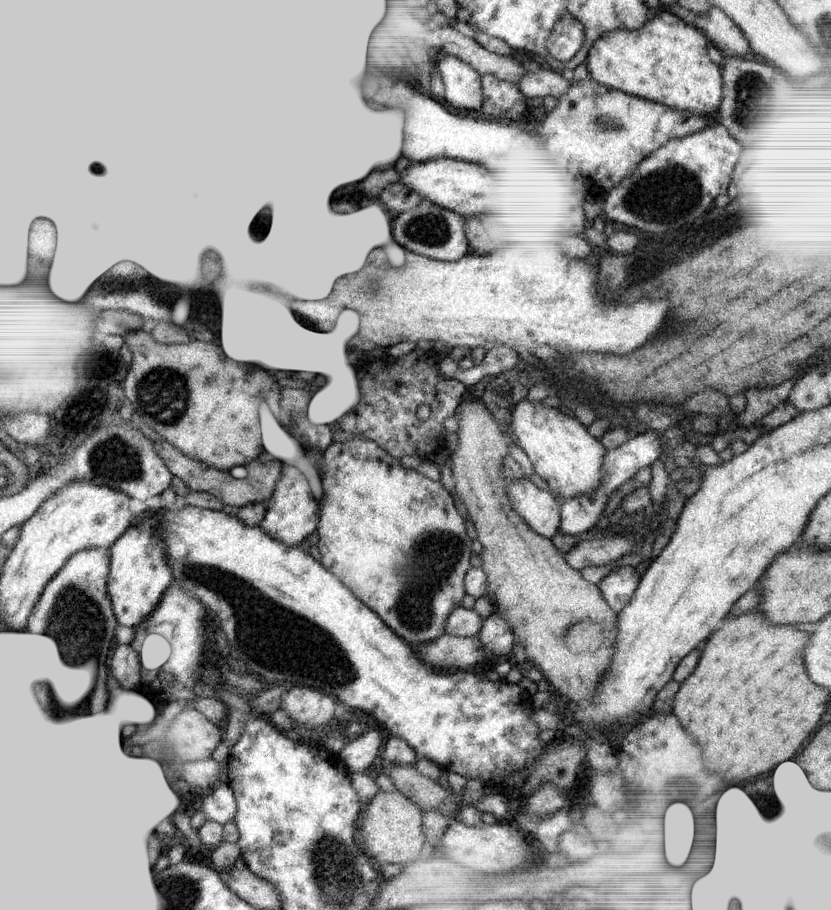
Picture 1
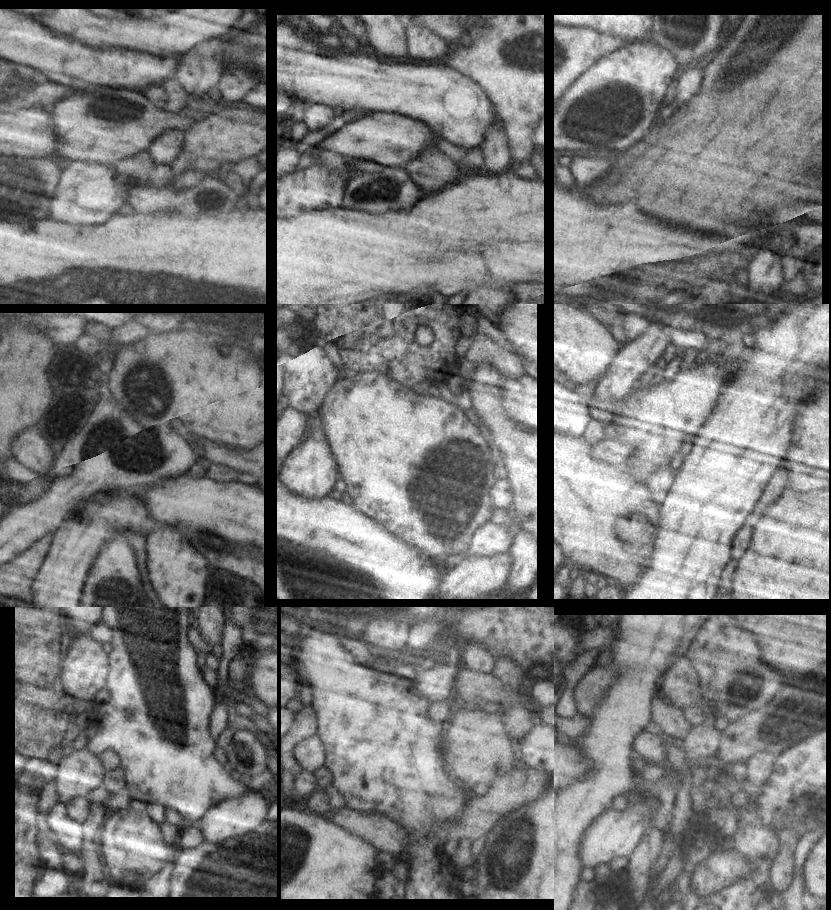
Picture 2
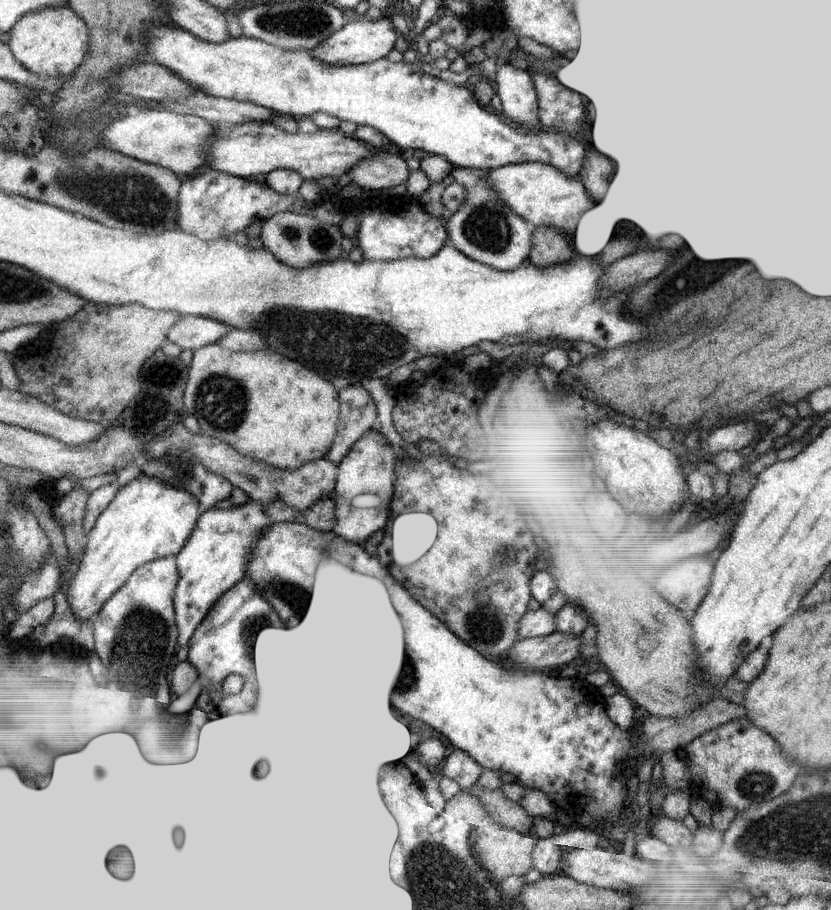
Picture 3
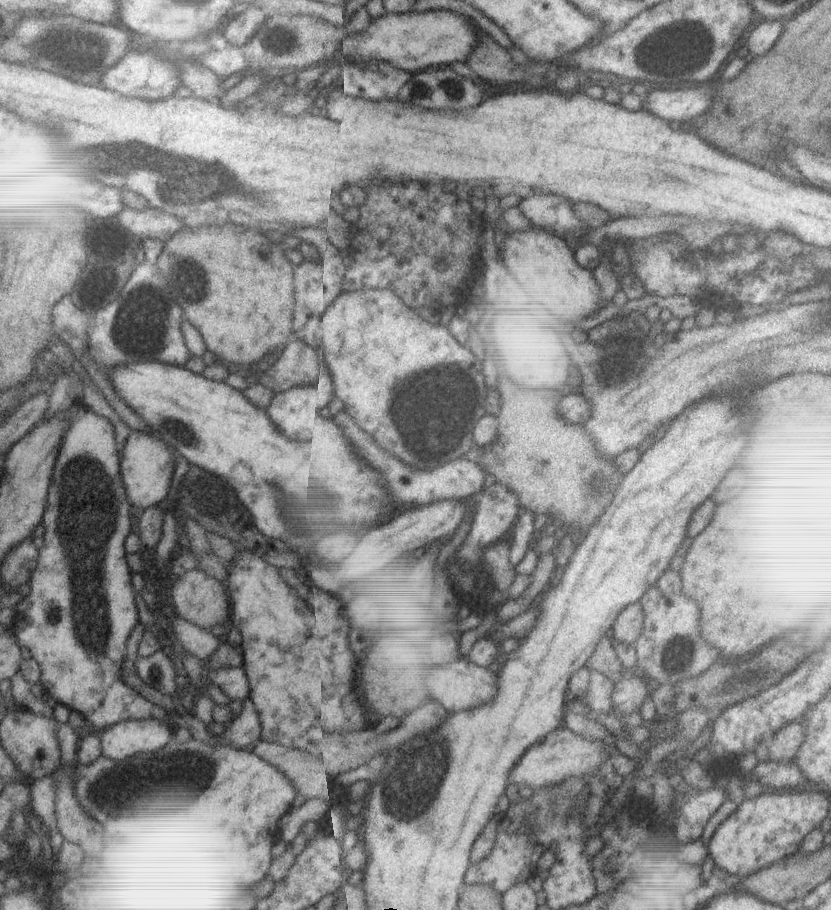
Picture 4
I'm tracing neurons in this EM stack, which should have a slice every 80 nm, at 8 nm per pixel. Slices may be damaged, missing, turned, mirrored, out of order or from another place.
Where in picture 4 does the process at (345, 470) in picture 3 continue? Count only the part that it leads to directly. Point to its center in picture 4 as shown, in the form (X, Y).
(304, 413)

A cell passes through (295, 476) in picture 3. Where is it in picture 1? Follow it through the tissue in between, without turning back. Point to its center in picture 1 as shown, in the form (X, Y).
(256, 483)

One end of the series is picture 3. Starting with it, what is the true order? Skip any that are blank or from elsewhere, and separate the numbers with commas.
3, 1, 2, 4

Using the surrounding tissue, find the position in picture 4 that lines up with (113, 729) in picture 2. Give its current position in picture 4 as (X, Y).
(34, 625)

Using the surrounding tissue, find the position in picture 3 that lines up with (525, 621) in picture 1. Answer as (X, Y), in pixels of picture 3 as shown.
(589, 625)

